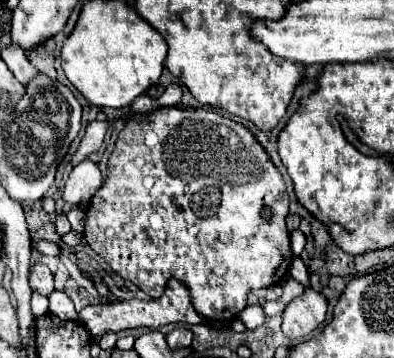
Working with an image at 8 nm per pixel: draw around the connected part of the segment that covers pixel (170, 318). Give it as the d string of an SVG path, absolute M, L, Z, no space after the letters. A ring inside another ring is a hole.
M169 280L165 292L161 298L145 302L145 300L125 300L125 302L111 302L111 304L95 304L95 306L85 306L79 312L79 322L89 330L91 336L101 336L105 332L119 332L127 328L159 328L169 322L181 322L181 324L201 324L205 318L195 312L191 304L189 290L179 282L179 280Z

